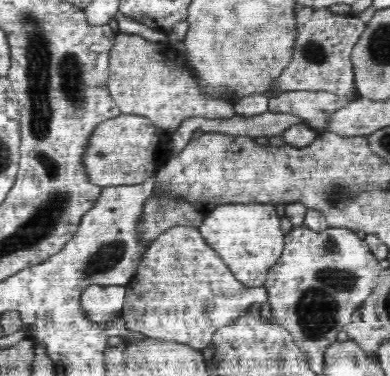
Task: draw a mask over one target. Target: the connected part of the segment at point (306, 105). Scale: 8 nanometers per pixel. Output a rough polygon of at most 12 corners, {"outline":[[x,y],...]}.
{"outline":[[329,90],[282,92],[269,110],[298,117],[318,136],[360,98]]}

